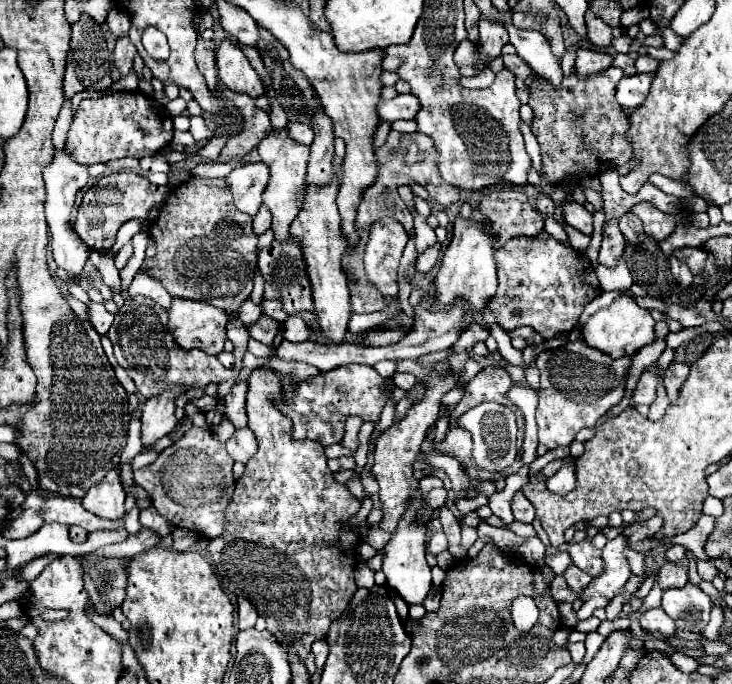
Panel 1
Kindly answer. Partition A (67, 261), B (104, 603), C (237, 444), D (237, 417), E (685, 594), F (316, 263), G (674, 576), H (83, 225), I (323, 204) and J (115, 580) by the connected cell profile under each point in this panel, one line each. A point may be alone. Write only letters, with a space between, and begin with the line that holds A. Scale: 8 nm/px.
A
B J
C
D
E
F I
G
H

